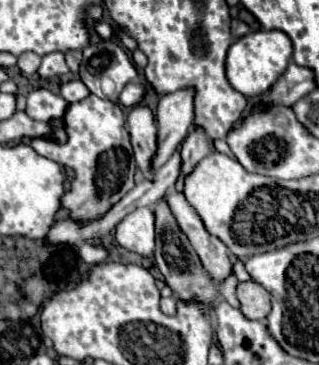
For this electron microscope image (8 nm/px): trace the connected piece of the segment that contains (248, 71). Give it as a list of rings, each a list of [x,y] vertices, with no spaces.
[[[257,30],[251,34],[245,34],[237,38],[229,52],[227,52],[227,78],[235,90],[239,90],[243,96],[261,96],[265,94],[277,78],[285,72],[289,60],[291,60],[291,38],[281,30]]]

